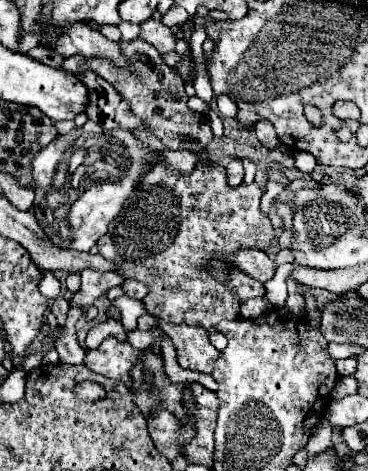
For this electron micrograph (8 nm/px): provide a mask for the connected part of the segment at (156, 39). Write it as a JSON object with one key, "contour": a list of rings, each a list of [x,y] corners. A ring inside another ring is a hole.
{"contour":[[[152,18],[146,20],[146,22],[140,26],[140,40],[146,40],[148,44],[156,46],[156,50],[160,50],[162,54],[174,50],[172,30],[170,30],[168,26],[164,26],[162,22],[152,20]]]}

